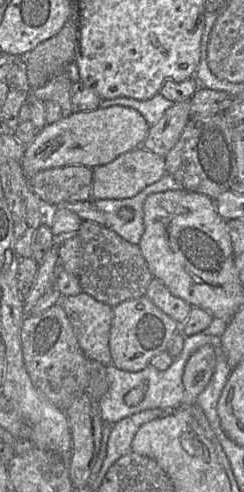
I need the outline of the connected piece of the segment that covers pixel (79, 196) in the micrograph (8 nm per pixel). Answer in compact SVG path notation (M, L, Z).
M81 165L50 168L27 178L28 186L47 207L61 207L75 213L82 221L105 225L107 214L97 209L91 201L93 169Z

